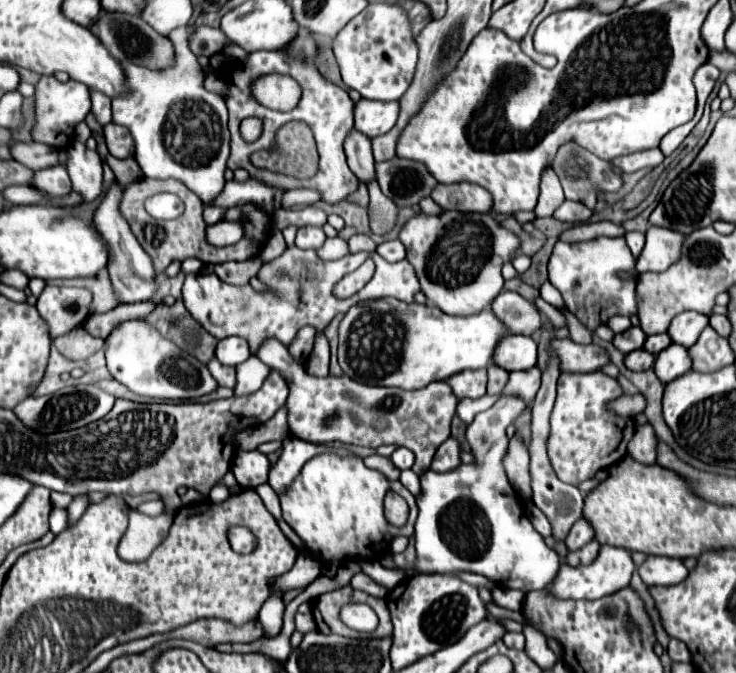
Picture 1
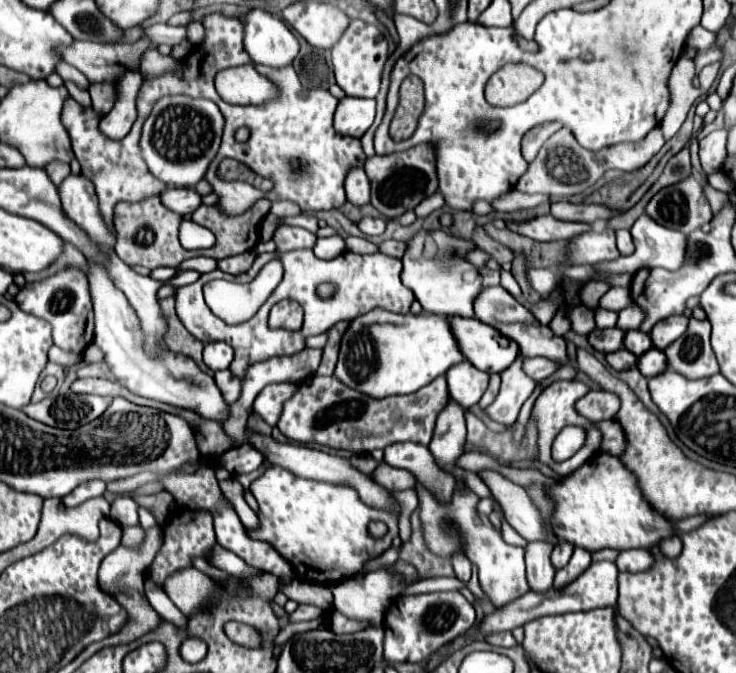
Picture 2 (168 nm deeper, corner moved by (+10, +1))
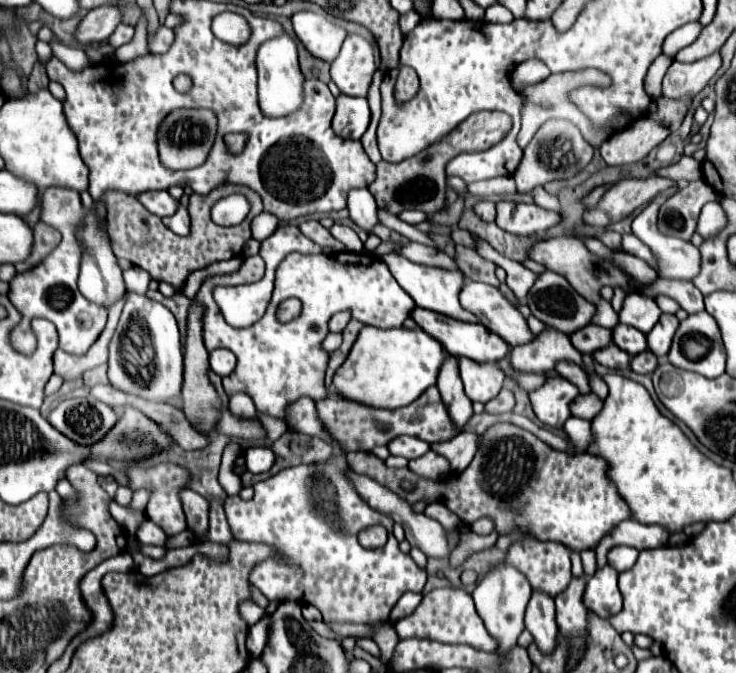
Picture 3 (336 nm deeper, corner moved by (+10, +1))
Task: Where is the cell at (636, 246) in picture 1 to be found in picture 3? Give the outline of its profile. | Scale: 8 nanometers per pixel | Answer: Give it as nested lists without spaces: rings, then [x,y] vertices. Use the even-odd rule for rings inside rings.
[[[624,234],[622,236],[622,250],[632,254],[632,256],[640,256],[646,262],[652,262],[652,252],[650,248],[646,248],[634,234]]]

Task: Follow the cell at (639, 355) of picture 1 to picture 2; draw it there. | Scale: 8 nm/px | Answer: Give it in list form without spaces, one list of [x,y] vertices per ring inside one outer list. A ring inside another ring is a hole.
[[[616,350],[616,352],[610,352],[608,356],[606,356],[606,362],[614,368],[614,370],[630,370],[634,364],[636,364],[636,356],[632,354],[632,352],[628,352],[628,350]]]

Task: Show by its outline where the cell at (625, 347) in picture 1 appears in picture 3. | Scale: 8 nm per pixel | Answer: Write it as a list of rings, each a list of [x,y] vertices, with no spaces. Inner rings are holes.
[[[588,324],[584,326],[584,330],[578,330],[576,334],[572,334],[570,340],[574,348],[578,348],[582,354],[594,354],[596,350],[602,350],[608,344],[612,344],[612,330],[596,324]]]

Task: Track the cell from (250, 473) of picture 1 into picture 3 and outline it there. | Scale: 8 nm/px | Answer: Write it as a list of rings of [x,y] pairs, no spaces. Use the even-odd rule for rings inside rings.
[[[266,446],[248,448],[248,450],[244,450],[244,462],[246,462],[246,468],[252,474],[260,474],[260,472],[266,472],[266,470],[272,468],[274,452],[270,448],[266,448]]]

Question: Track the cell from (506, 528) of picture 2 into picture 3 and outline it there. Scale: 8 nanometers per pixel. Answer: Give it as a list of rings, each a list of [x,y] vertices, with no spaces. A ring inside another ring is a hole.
[[[448,356],[448,362],[444,362],[444,366],[440,370],[440,378],[438,378],[436,386],[442,394],[442,400],[448,408],[448,414],[450,414],[454,428],[462,430],[466,426],[466,422],[472,418],[472,402],[464,394],[456,358]]]

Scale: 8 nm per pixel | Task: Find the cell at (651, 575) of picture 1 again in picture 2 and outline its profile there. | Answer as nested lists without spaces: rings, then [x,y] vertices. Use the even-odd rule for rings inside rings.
[[[622,550],[616,558],[620,572],[644,572],[652,566],[654,558],[648,550]]]

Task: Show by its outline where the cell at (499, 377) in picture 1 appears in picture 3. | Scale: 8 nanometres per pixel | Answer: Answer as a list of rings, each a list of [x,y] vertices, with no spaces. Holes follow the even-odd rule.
[[[502,388],[496,398],[492,398],[490,402],[486,402],[486,412],[488,414],[510,412],[512,408],[514,408],[514,394],[508,388]]]

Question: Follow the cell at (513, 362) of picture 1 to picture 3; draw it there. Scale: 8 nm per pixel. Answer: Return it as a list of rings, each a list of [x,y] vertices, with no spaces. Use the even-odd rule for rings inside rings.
[[[416,308],[410,314],[416,324],[422,330],[428,330],[428,334],[432,334],[434,338],[440,338],[440,342],[444,342],[444,348],[448,350],[448,354],[456,356],[456,358],[470,358],[474,362],[500,362],[502,358],[506,358],[506,354],[510,352],[510,346],[492,330],[484,328],[482,324],[468,324],[468,322],[460,322],[454,318],[448,318],[444,314],[432,312],[432,310],[424,310],[424,308]]]

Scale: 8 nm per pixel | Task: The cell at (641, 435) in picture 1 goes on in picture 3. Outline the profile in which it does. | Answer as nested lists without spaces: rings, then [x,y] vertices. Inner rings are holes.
[[[568,418],[568,422],[564,424],[564,432],[568,434],[568,438],[572,440],[572,444],[580,450],[586,452],[590,448],[590,444],[594,442],[594,432],[590,428],[588,420],[582,418]]]

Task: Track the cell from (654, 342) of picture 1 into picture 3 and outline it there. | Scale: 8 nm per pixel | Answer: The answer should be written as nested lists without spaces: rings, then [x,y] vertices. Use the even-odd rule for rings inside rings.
[[[618,324],[612,330],[612,342],[618,348],[622,348],[624,352],[628,352],[630,356],[636,356],[636,354],[640,354],[640,352],[644,352],[648,348],[646,336],[640,330],[636,330],[632,326],[622,326],[622,324]]]

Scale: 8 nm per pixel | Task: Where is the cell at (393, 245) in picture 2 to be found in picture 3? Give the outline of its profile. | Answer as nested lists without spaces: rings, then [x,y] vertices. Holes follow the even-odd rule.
[[[408,242],[406,246],[402,246],[398,250],[400,256],[412,260],[412,262],[418,262],[418,264],[428,264],[428,266],[438,266],[438,268],[446,268],[446,270],[452,270],[452,268],[458,268],[454,264],[454,260],[444,252],[444,250],[436,250],[436,248],[430,248],[430,246],[424,246],[424,244],[418,244],[418,242]]]

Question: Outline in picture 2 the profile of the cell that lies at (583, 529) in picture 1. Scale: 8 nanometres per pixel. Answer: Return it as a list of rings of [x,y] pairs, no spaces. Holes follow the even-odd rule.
[[[560,542],[560,544],[552,550],[552,566],[556,566],[556,570],[564,568],[564,566],[568,564],[572,552],[574,552],[574,546],[572,546],[572,544]]]

